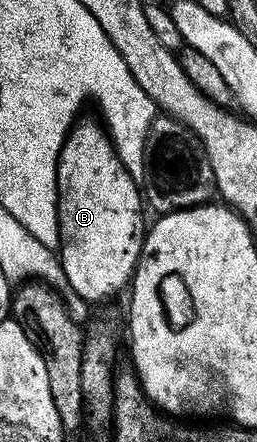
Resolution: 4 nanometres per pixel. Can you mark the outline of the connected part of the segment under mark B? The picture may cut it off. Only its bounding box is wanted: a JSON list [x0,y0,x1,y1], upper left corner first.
[57,120,146,304]

